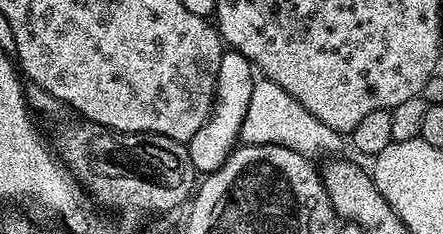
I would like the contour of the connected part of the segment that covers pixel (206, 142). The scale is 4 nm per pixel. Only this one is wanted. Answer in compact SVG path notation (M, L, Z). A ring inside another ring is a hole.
M232 50L222 51L217 71L217 90L213 98L213 110L208 120L188 140L189 162L199 174L220 173L227 158L238 147L243 118L247 118L247 106L251 106L251 90L255 83L255 69L248 58Z

